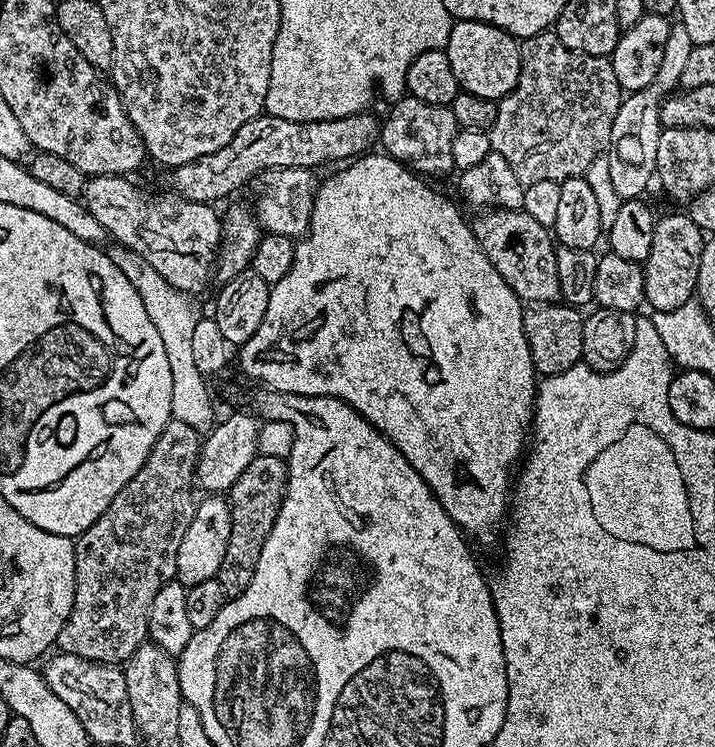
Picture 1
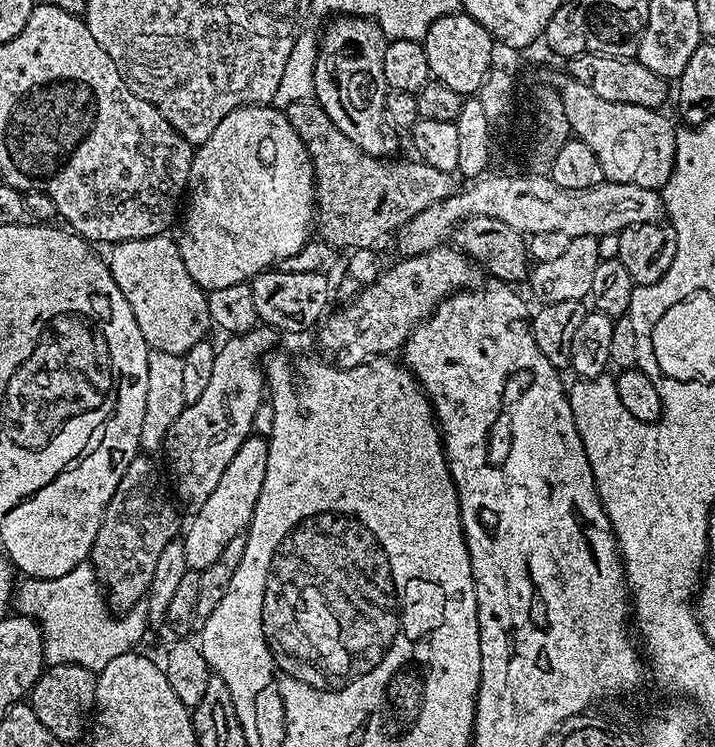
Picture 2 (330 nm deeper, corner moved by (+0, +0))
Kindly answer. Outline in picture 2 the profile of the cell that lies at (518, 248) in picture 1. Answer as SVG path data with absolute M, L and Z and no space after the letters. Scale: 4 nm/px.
M365 16L335 17L336 24L322 36L316 54L314 100L330 114L330 122L366 154L377 158L397 155L400 140L397 128L386 118L388 83L382 74L382 58L386 37L375 21Z

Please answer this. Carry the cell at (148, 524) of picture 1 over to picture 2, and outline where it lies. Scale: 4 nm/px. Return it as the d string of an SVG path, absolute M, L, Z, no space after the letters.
M137 454L132 459L126 474L122 474L122 482L118 482L118 490L114 490L114 498L106 506L92 543L91 566L106 593L108 607L116 614L130 611L147 597L162 550L182 532L180 512L168 497L160 468L152 460L155 459L148 454Z

